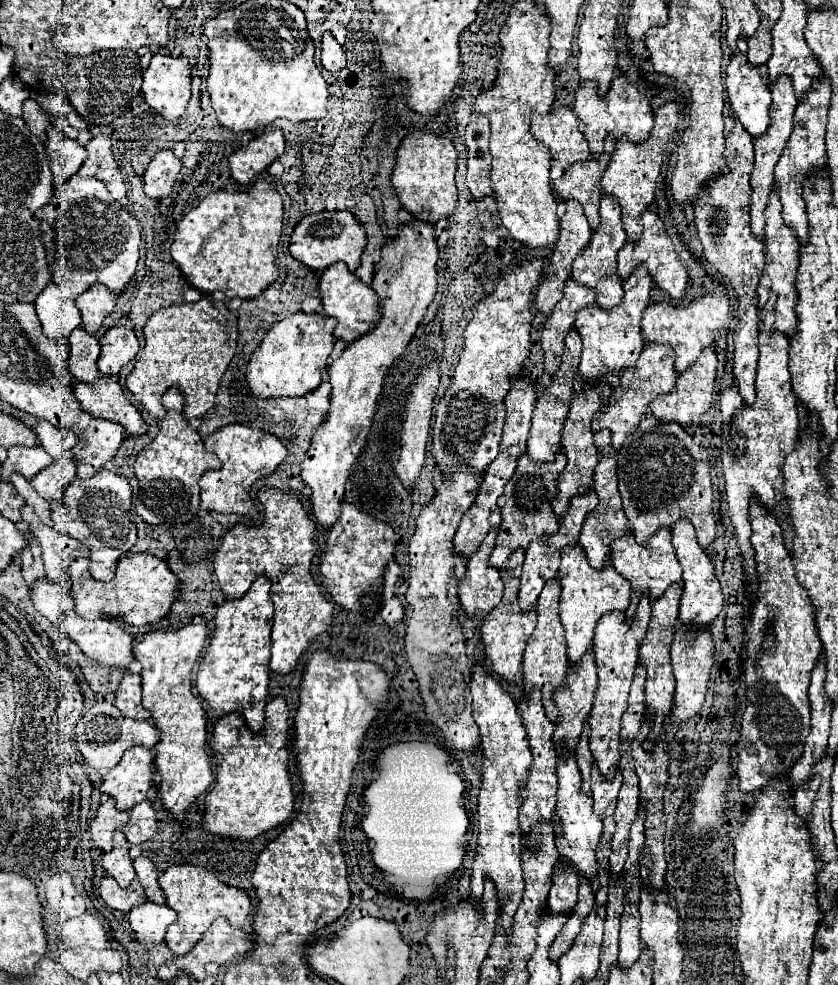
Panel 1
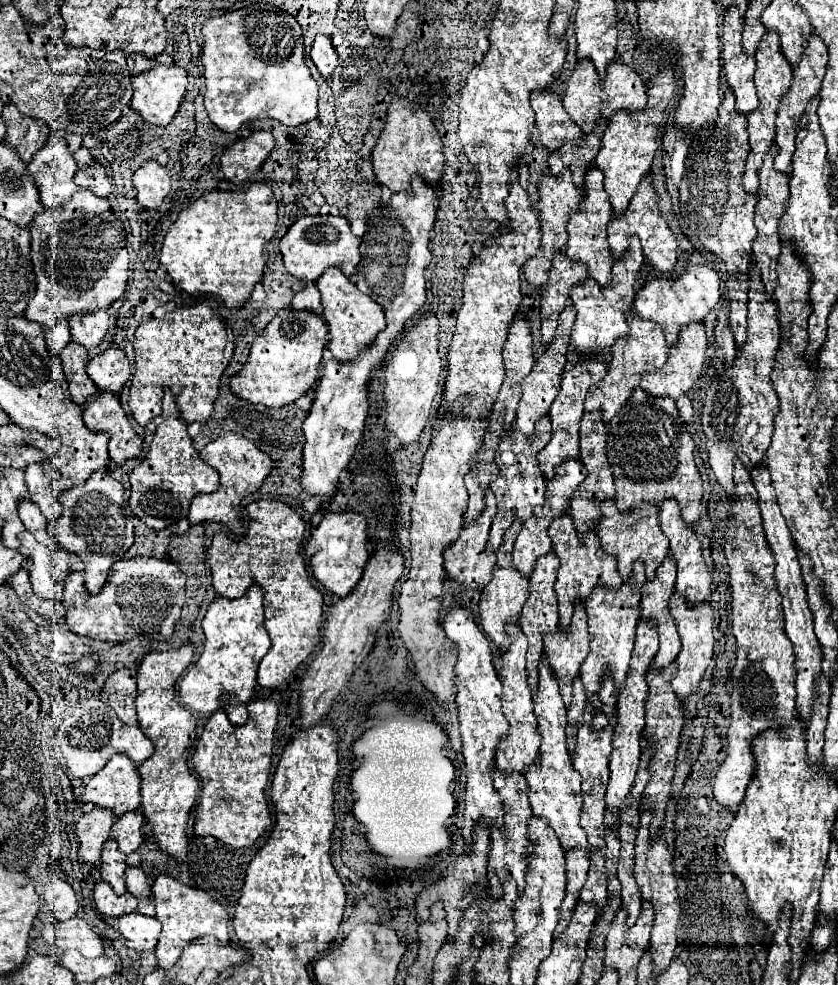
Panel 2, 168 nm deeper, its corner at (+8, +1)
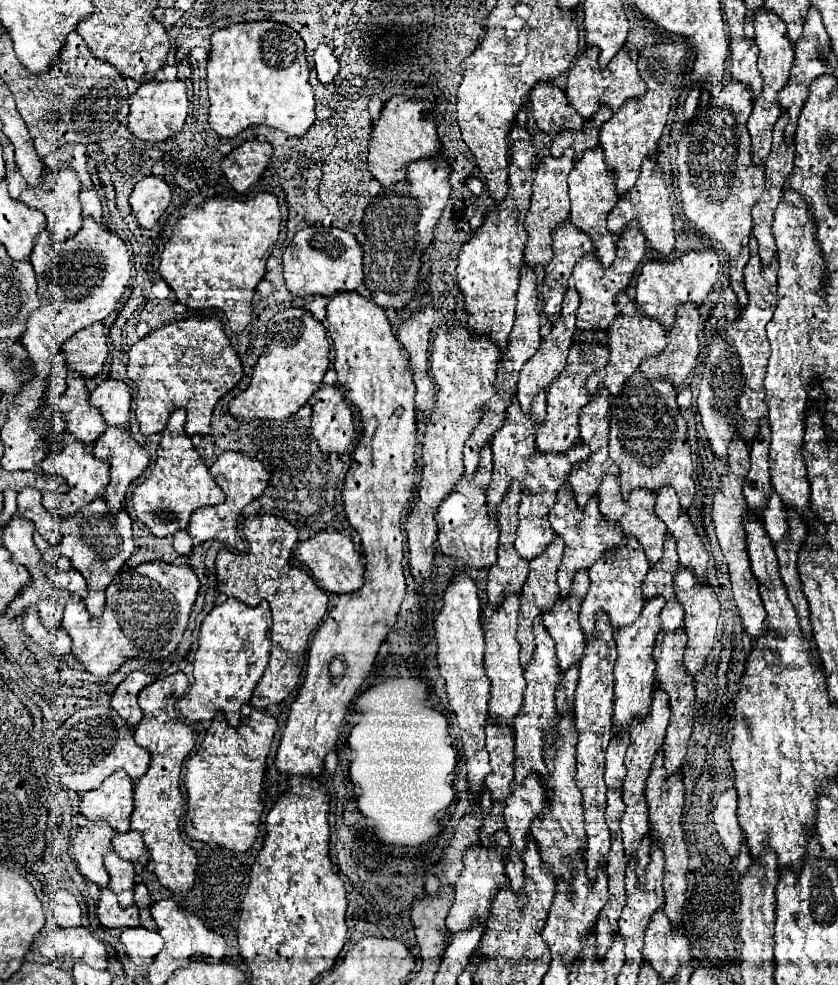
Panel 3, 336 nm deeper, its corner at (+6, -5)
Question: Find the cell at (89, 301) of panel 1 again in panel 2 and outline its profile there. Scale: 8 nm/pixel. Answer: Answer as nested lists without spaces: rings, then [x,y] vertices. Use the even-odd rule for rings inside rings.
[[[93,312],[85,316],[75,316],[69,320],[71,342],[81,344],[85,350],[97,348],[107,332],[109,314],[107,312]]]

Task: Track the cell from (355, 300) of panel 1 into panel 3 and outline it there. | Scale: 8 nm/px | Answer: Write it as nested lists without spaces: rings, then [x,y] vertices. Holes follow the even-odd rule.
[[[339,292],[329,296],[327,304],[327,330],[333,340],[335,358],[333,366],[339,376],[339,384],[343,390],[349,390],[345,398],[353,402],[363,418],[363,434],[353,452],[353,460],[343,486],[343,504],[347,512],[347,520],[361,534],[361,546],[365,550],[365,582],[357,592],[339,596],[337,606],[325,616],[321,628],[315,632],[311,640],[311,648],[307,654],[307,670],[305,682],[297,692],[297,698],[291,704],[291,714],[281,738],[281,746],[277,750],[275,766],[285,774],[299,776],[319,776],[323,770],[323,760],[331,746],[339,738],[341,722],[357,696],[361,682],[367,678],[379,646],[387,638],[391,626],[397,622],[397,612],[401,600],[405,596],[405,576],[403,576],[403,530],[401,520],[403,512],[407,512],[409,502],[415,492],[415,474],[417,464],[413,458],[415,452],[415,384],[411,372],[407,368],[407,352],[399,348],[395,332],[387,320],[383,308],[379,308],[373,300],[367,300],[359,292]],[[333,658],[341,658],[343,676],[331,676],[329,662]]]

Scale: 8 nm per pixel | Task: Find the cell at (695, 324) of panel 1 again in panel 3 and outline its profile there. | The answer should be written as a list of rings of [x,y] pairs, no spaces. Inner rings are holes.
[[[713,250],[689,252],[673,262],[645,262],[637,278],[635,304],[643,316],[657,320],[665,330],[671,330],[677,320],[675,316],[677,306],[691,302],[699,308],[707,300],[707,296],[713,292],[719,280],[717,272],[719,272],[719,260]]]

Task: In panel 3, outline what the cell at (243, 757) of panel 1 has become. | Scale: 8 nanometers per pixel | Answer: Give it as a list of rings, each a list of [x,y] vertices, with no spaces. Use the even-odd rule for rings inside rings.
[[[251,704],[241,708],[241,724],[237,728],[229,726],[223,712],[213,718],[201,748],[185,764],[185,832],[189,838],[213,842],[235,852],[247,852],[253,846],[259,834],[263,812],[259,796],[275,728],[277,720]]]

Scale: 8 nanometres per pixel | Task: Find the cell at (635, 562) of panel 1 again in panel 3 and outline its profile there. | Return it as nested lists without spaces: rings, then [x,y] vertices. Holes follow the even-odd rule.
[[[605,476],[605,480],[601,482],[601,486],[597,490],[597,496],[599,496],[599,510],[605,516],[605,520],[611,524],[619,524],[625,536],[635,536],[639,540],[639,544],[645,546],[645,556],[651,562],[651,566],[657,564],[663,556],[663,544],[665,544],[667,528],[655,514],[653,492],[637,488],[629,494],[629,500],[623,500],[619,494],[619,480],[615,476]]]

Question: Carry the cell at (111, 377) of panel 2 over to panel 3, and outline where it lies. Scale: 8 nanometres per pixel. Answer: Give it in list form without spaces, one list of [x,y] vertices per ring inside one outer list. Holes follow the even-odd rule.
[[[113,378],[101,380],[91,390],[89,400],[95,408],[101,410],[107,424],[127,428],[129,406],[131,406],[131,400],[133,400],[133,392],[123,380],[113,380]]]

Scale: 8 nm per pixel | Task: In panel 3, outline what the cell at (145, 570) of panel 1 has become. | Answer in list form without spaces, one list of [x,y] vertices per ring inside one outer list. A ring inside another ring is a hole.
[[[147,562],[119,572],[107,588],[107,604],[101,618],[93,618],[79,594],[67,598],[63,626],[73,640],[75,658],[93,674],[107,676],[127,658],[167,658],[187,628],[191,608],[199,590],[199,578],[187,564]]]

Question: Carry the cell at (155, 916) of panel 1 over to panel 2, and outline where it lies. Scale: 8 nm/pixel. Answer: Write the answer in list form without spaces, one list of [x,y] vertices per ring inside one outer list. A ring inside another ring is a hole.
[[[133,912],[119,918],[119,932],[127,942],[127,948],[137,952],[151,952],[157,946],[161,924],[157,918]]]

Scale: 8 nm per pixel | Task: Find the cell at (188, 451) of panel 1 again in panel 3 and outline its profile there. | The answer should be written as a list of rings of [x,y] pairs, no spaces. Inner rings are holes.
[[[165,430],[157,448],[157,464],[143,484],[135,488],[133,504],[137,518],[155,534],[171,536],[177,530],[187,528],[189,516],[201,506],[221,504],[225,500],[223,490],[211,478],[207,466],[191,444],[191,438],[185,432]]]

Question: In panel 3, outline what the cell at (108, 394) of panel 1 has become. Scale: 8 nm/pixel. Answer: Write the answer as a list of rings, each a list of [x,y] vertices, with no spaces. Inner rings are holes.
[[[109,426],[93,444],[93,456],[111,464],[111,482],[105,490],[107,506],[121,508],[127,486],[143,474],[149,464],[149,452],[133,440],[129,430]]]

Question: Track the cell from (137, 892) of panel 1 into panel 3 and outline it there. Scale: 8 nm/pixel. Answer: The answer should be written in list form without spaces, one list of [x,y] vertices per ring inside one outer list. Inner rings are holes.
[[[107,888],[101,890],[97,902],[97,916],[103,926],[107,928],[133,928],[139,926],[139,908],[131,904],[129,908],[121,908],[117,896]]]

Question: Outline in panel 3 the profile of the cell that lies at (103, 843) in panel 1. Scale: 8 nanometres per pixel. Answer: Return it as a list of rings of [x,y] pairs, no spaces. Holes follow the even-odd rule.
[[[83,816],[83,826],[73,824],[73,834],[83,834],[83,844],[75,844],[79,856],[73,856],[81,876],[99,884],[101,888],[109,884],[109,876],[103,866],[103,856],[111,850],[113,830],[107,822],[91,822]]]

